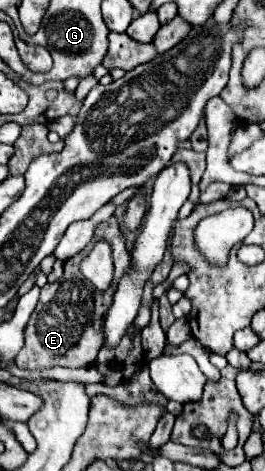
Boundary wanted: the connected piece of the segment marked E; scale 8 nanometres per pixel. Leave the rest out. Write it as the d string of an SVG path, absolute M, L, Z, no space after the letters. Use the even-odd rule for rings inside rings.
M111 216L109 220L97 224L93 240L79 254L75 254L73 258L65 262L63 278L53 284L45 284L41 288L39 302L23 332L25 346L17 354L17 366L29 368L29 370L43 370L43 368L53 368L53 366L85 368L93 364L97 358L97 352L101 350L101 342L103 342L103 314L107 312L107 306L111 304L111 294L115 292L123 276L123 270L127 270L127 262L129 262L129 252L125 246L125 236L119 228L119 220ZM97 238L107 238L112 250L114 277L105 292L95 290L95 286L91 286L91 282L87 282L83 274L79 272L79 262L89 254Z

